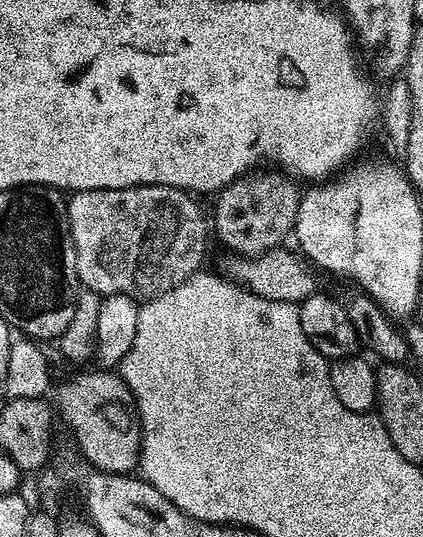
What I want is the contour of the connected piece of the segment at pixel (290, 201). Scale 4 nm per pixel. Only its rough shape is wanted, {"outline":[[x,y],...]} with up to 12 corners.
{"outline":[[254,171],[216,193],[222,249],[262,256],[297,227],[302,189]]}

